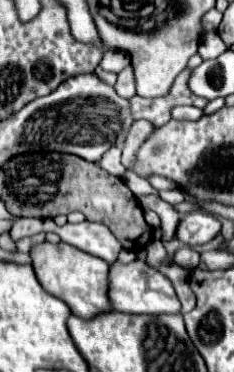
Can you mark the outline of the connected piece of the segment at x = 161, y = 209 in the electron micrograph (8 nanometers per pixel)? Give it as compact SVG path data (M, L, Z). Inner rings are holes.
M143 196L139 198L139 204L143 208L149 208L153 210L159 218L161 218L161 230L163 230L163 242L167 240L173 240L175 238L175 232L177 232L177 224L181 220L181 214L167 202L163 202L161 198L155 198L155 196Z

